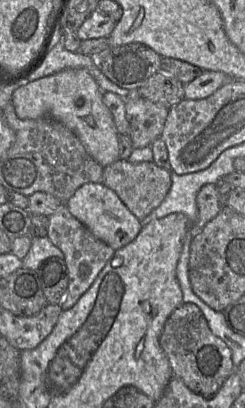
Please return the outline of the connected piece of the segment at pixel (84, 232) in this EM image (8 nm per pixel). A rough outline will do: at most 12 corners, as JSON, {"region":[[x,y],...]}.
{"region":[[61,204],[47,237],[64,255],[72,308],[115,251]]}

